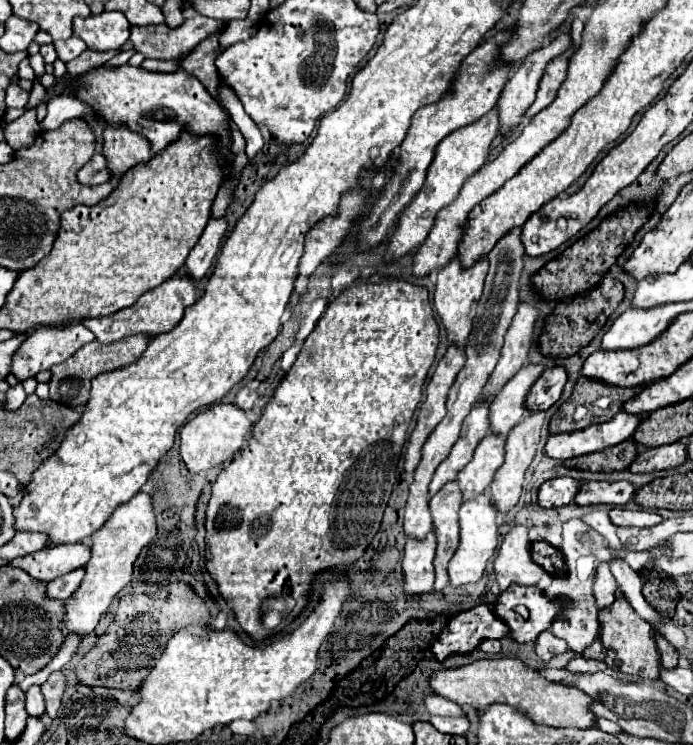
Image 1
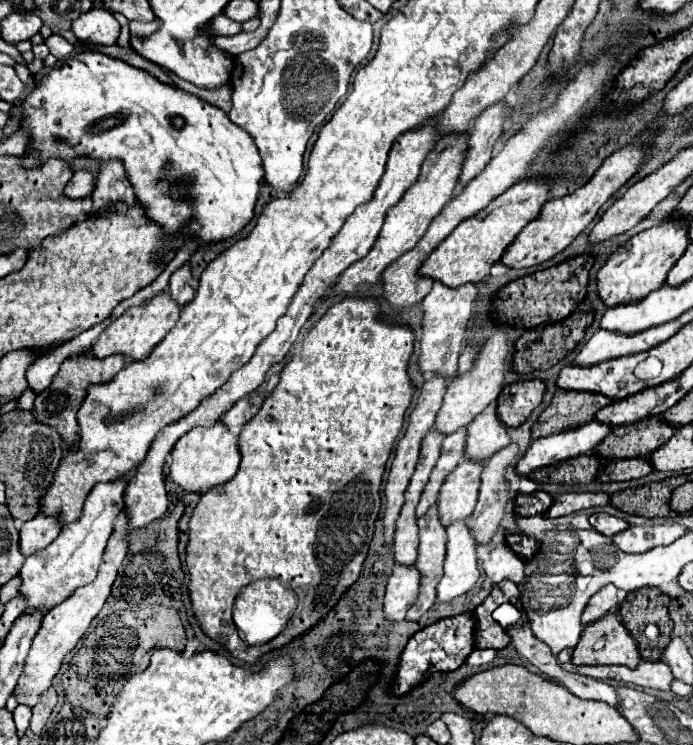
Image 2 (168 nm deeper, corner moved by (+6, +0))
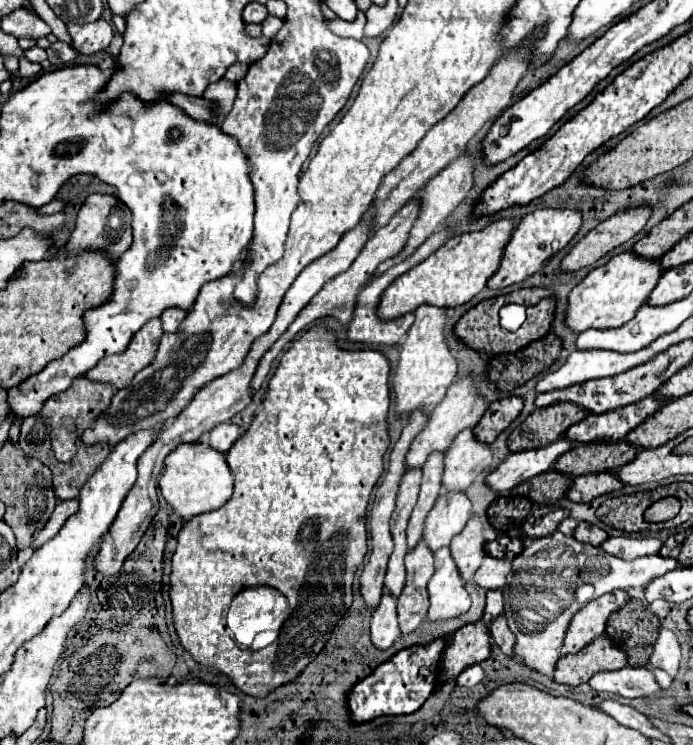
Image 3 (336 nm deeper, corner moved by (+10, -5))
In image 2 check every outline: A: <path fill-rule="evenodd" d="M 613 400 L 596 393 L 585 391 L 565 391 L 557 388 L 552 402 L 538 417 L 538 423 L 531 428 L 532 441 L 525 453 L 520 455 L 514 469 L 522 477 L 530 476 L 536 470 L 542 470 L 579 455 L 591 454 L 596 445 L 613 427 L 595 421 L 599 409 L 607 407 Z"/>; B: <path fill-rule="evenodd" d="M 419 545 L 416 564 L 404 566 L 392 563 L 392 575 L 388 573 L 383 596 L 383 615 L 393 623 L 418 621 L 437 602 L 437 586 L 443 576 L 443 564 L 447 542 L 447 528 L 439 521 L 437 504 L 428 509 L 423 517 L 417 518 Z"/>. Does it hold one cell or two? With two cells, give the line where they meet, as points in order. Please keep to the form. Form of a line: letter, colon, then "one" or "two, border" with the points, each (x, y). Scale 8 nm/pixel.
A: two, border (594, 421), (585, 422), (579, 426), (533, 440)
B: two, border (415, 565), (414, 567), (419, 573), (419, 583), (415, 600), (405, 612), (405, 619)

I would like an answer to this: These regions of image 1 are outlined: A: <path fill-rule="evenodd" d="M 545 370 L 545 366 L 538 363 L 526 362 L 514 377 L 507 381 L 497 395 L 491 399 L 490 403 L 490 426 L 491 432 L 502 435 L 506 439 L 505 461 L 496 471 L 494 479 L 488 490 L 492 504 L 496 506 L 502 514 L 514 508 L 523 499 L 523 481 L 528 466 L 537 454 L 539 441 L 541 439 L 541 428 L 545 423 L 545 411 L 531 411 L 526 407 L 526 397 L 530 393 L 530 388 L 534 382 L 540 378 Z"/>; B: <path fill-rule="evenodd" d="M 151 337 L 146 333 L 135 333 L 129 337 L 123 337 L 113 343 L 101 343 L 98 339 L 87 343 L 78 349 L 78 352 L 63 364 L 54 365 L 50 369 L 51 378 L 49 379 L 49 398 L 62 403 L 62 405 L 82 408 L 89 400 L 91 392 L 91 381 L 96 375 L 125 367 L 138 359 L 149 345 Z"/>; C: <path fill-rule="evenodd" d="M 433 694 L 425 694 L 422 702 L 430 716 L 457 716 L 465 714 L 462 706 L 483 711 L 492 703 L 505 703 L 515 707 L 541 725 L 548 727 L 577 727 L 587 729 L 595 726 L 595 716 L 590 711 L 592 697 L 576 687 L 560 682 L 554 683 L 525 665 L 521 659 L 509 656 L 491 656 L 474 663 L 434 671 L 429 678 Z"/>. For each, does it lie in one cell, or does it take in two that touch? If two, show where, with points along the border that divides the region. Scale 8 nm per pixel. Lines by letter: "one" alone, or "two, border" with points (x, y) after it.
A: two, border (528, 410), (516, 424), (505, 438)
B: one
C: two, border (433, 694), (444, 696), (461, 706)

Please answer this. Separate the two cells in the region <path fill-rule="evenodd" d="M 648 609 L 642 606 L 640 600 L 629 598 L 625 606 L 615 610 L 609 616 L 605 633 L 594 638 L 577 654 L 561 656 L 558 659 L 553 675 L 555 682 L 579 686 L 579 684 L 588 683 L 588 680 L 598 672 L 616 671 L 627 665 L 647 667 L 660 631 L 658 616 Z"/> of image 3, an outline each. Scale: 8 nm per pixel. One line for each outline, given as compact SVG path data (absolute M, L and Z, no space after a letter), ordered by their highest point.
M629 598L625 604L615 610L608 618L605 633L611 638L613 644L626 653L630 666L647 667L650 655L653 652L654 643L660 631L660 620L658 616L644 608L642 602L636 598Z
M606 633L594 638L577 654L561 656L554 669L555 682L579 686L588 683L594 674L616 671L629 665L626 653L613 644Z

